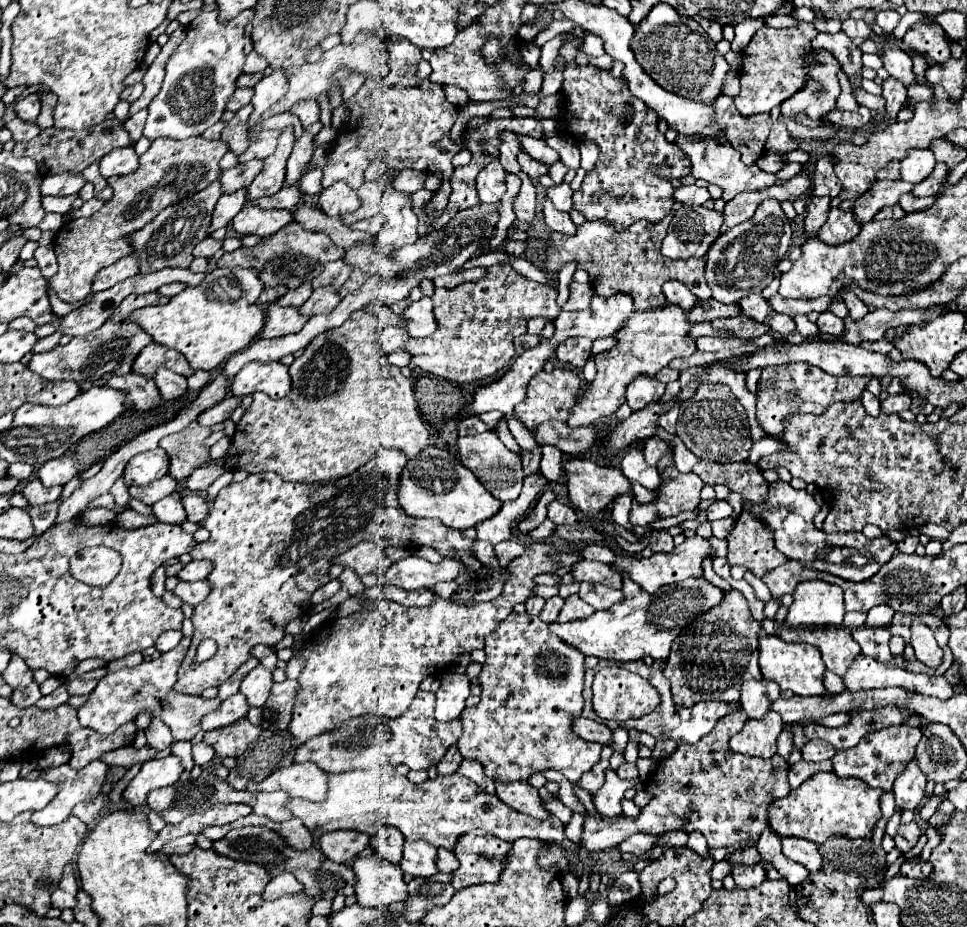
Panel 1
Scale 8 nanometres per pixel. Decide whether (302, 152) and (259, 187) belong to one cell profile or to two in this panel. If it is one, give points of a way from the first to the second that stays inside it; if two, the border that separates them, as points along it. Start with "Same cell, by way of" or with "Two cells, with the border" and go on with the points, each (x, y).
Two cells, with the border (285, 185), (287, 161), (290, 157), (290, 154), (292, 153), (292, 148), (294, 147), (295, 140)

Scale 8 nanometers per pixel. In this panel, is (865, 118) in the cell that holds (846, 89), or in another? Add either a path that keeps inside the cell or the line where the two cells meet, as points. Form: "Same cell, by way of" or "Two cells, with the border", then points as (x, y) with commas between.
Two cells, with the border (836, 108), (838, 110), (843, 110), (844, 112), (854, 112), (854, 110), (858, 110), (858, 108), (861, 107)

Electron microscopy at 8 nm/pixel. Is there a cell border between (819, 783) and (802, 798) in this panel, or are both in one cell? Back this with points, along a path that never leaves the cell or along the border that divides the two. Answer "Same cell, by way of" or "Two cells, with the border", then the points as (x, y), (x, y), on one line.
Same cell, by way of (809, 789)

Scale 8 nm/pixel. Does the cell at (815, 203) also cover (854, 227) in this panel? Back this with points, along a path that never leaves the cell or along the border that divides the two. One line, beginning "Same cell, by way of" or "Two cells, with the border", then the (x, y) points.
Two cells, with the border (816, 236), (816, 234), (820, 231), (820, 228), (824, 225), (824, 222), (828, 219), (831, 208)

